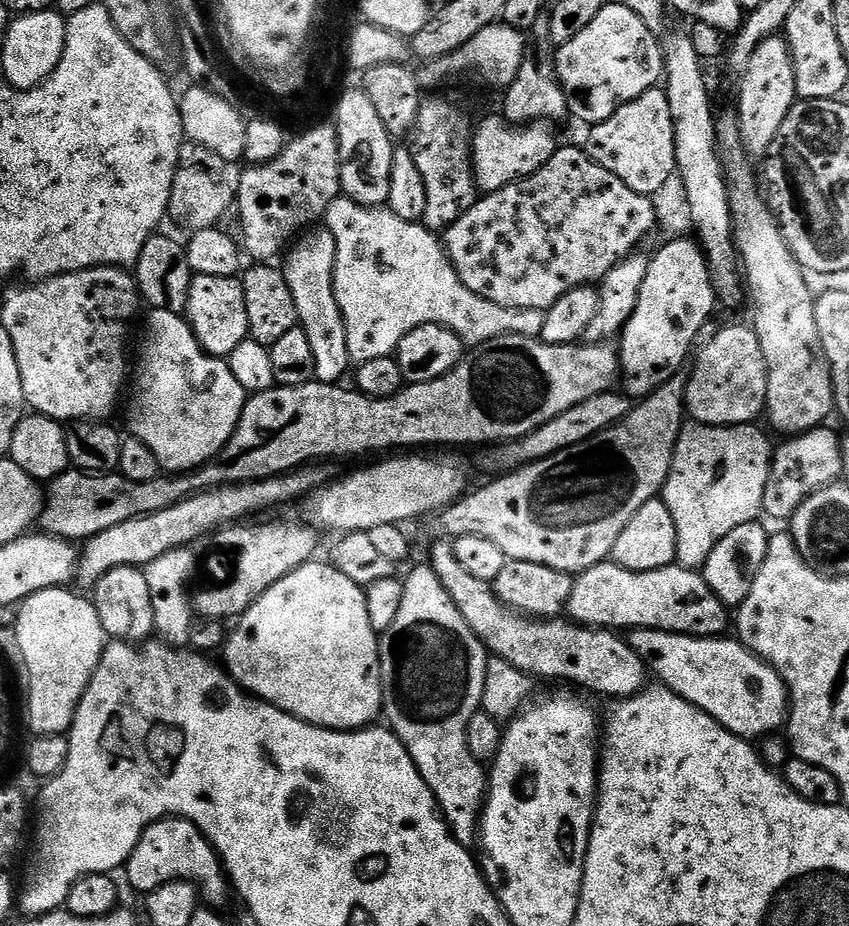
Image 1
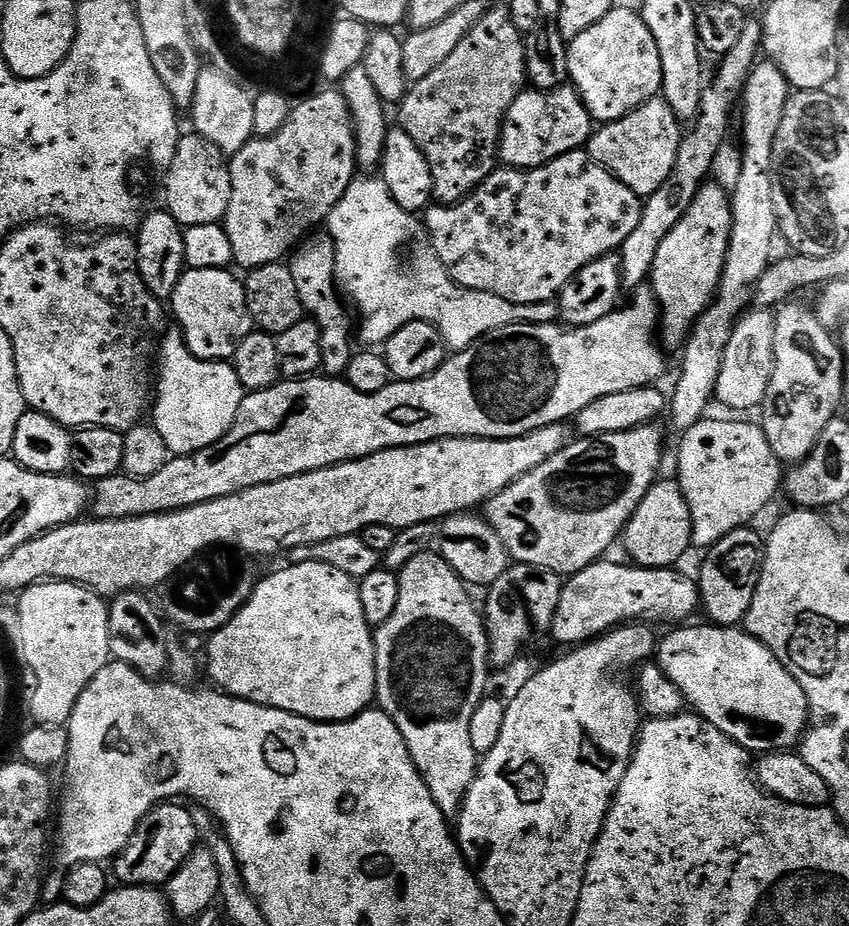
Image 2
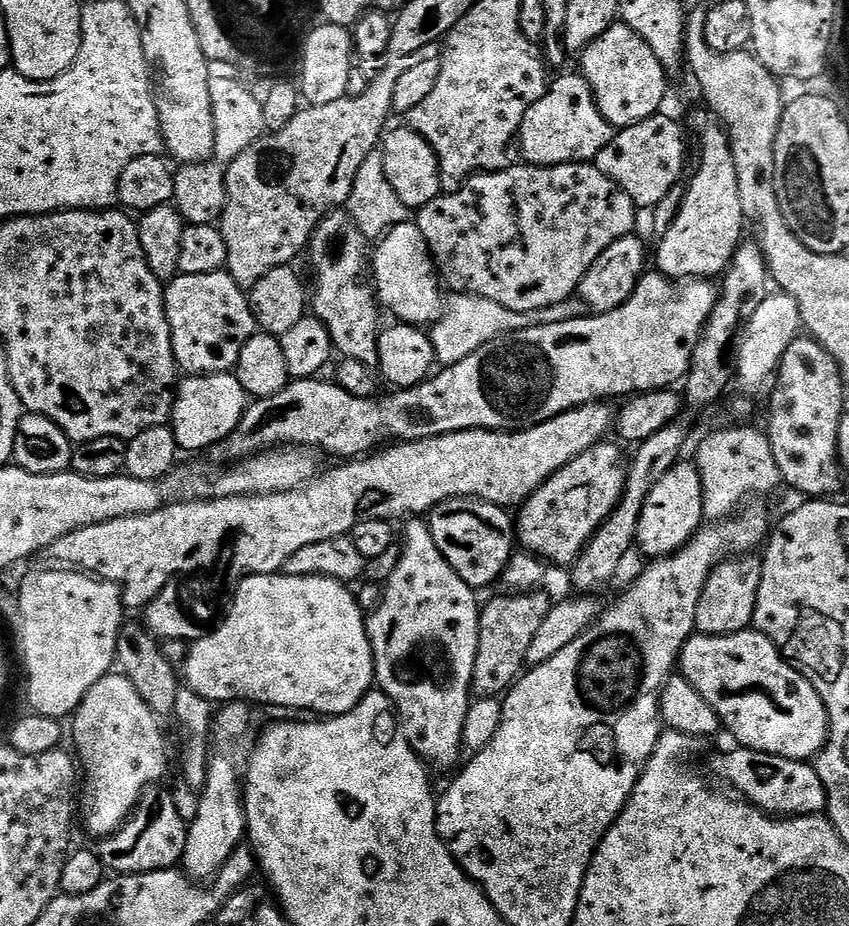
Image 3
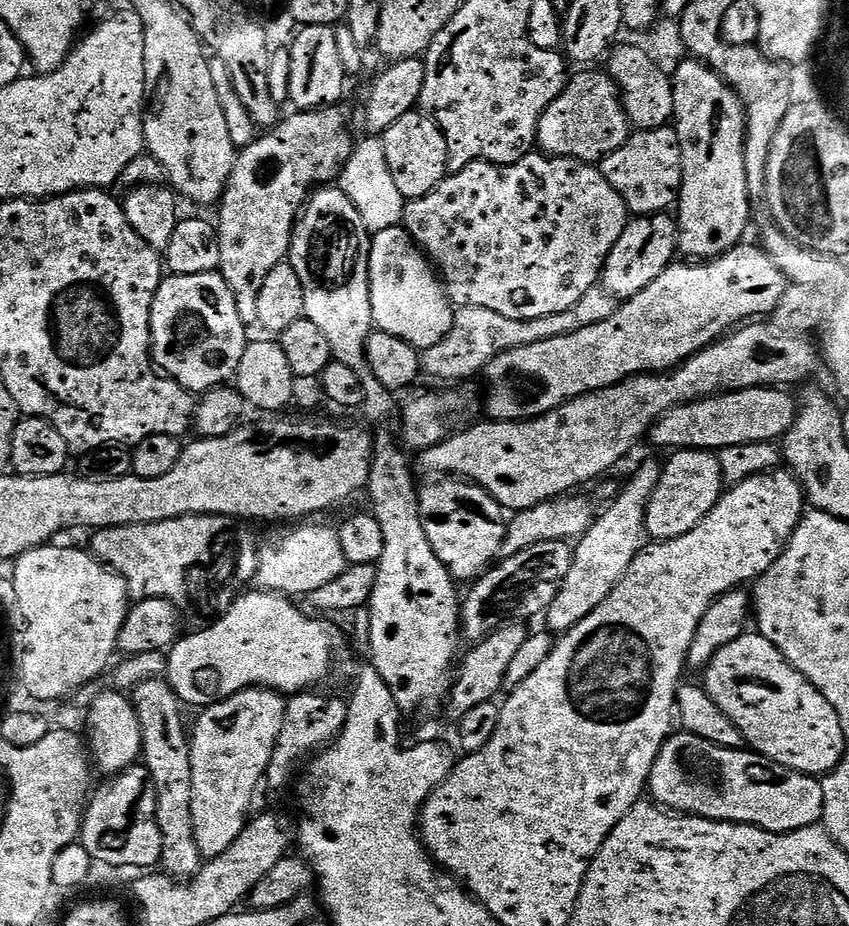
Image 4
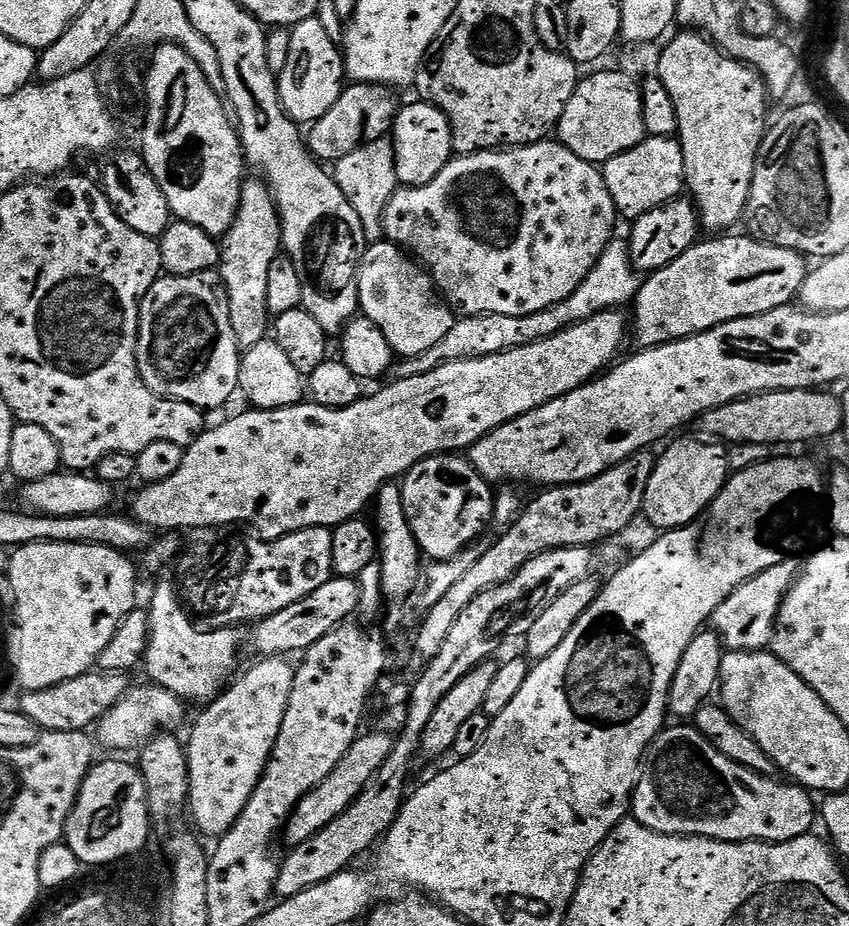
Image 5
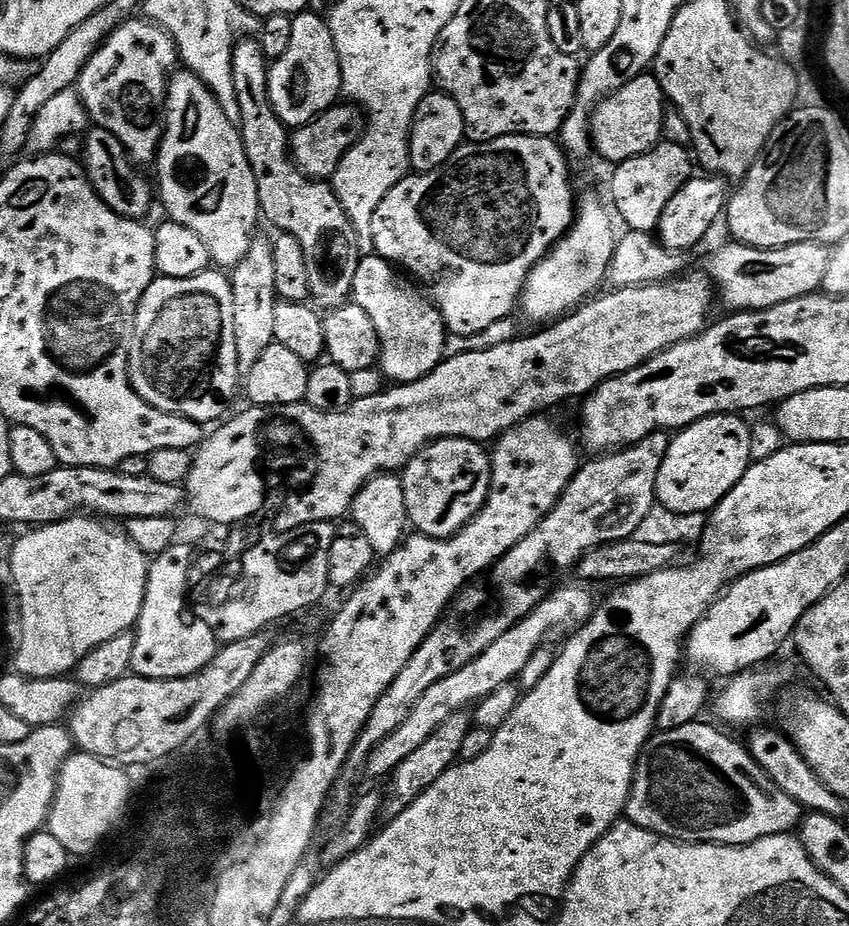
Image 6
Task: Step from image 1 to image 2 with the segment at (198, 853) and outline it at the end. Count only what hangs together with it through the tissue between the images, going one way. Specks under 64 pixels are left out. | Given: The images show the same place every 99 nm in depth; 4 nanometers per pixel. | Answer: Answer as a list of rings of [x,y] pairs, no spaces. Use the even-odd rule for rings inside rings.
[[[165,802],[151,808],[140,820],[130,842],[114,858],[116,876],[121,885],[164,886],[198,847],[194,821],[187,807],[178,802]]]

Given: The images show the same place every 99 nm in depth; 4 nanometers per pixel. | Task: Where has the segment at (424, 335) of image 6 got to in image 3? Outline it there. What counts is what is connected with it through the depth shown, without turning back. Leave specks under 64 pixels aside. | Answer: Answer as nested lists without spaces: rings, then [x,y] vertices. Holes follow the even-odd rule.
[[[397,222],[384,233],[380,244],[375,246],[370,260],[370,272],[376,275],[374,292],[379,303],[396,315],[402,324],[431,326],[440,319],[445,307],[445,297],[440,297],[442,281],[438,275],[436,261],[428,249],[426,238],[415,222]]]

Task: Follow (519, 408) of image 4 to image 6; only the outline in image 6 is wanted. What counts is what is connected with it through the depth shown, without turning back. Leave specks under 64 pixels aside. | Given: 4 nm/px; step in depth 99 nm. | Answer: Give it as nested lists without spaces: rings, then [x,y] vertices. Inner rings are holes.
[[[728,242],[721,252],[713,254],[712,261],[708,264],[709,273],[707,272],[707,275],[710,277],[719,299],[720,296],[724,299],[728,310],[761,312],[764,308],[773,308],[782,302],[790,302],[794,298],[819,293],[823,289],[829,257],[829,249],[823,244],[795,244],[785,248],[751,248],[745,244]]]

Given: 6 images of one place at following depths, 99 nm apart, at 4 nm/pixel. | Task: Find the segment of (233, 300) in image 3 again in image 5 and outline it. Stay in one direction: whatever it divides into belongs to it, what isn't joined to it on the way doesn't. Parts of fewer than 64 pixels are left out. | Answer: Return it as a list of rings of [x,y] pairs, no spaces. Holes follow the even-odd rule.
[[[219,271],[199,272],[193,276],[170,276],[161,275],[159,280],[154,282],[154,286],[150,286],[150,290],[142,298],[140,303],[140,325],[138,326],[138,342],[136,343],[136,361],[138,362],[138,370],[142,382],[146,382],[146,386],[154,394],[164,396],[167,400],[177,400],[178,402],[186,402],[190,406],[201,410],[209,410],[208,408],[220,408],[232,395],[237,395],[240,387],[240,357],[242,349],[240,343],[234,338],[234,326],[230,326],[230,306],[228,305],[228,295],[224,289],[224,285],[220,283]]]

